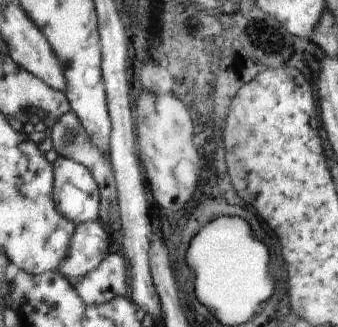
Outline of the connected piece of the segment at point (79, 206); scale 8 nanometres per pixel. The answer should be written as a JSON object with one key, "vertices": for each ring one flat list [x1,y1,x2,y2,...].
{"vertices":[[59,157,54,163,54,205,58,211,78,226,83,222,97,221,100,217,100,187,88,167,69,158]]}

